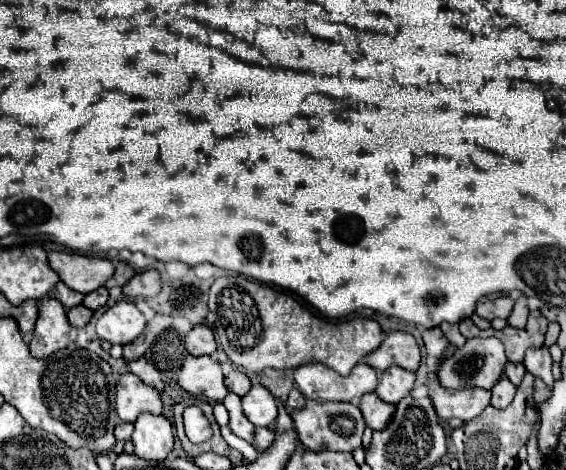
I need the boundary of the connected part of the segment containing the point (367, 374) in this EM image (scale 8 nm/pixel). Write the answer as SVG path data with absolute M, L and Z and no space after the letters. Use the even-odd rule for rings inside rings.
M310 363L294 369L294 381L306 399L356 403L364 393L376 389L378 373L370 365L358 363L348 377L340 377L326 365Z

